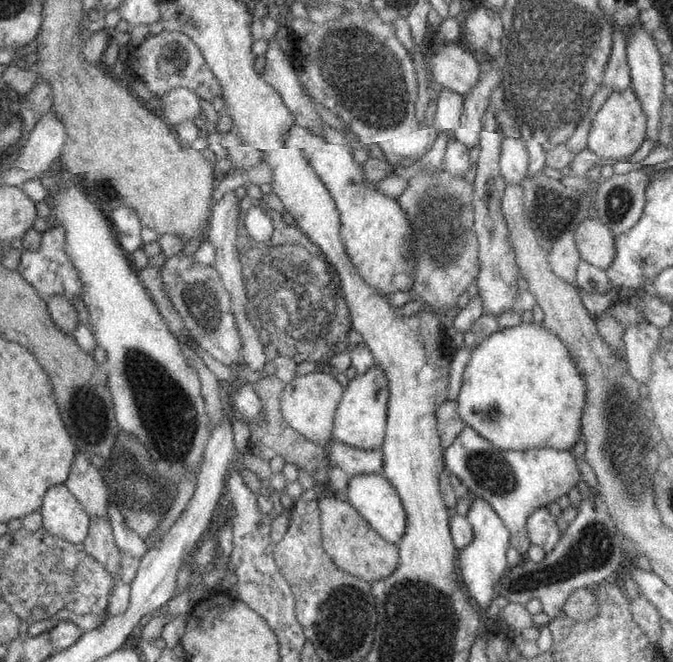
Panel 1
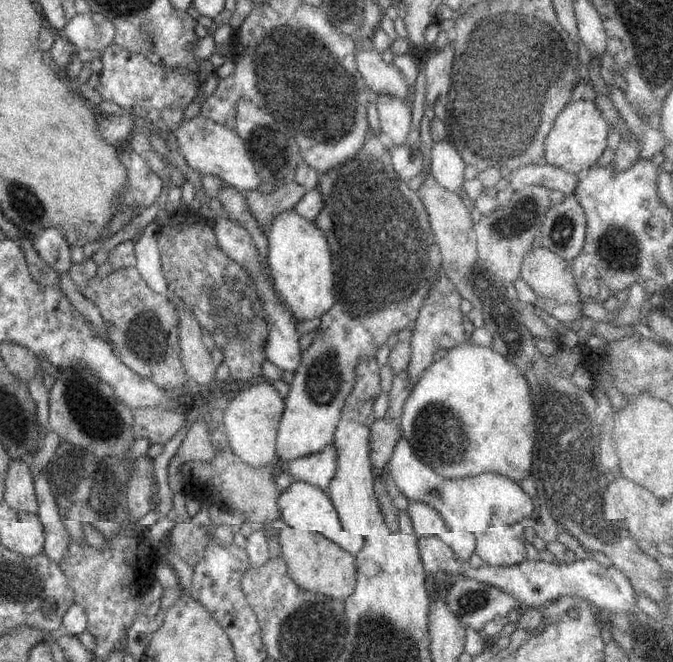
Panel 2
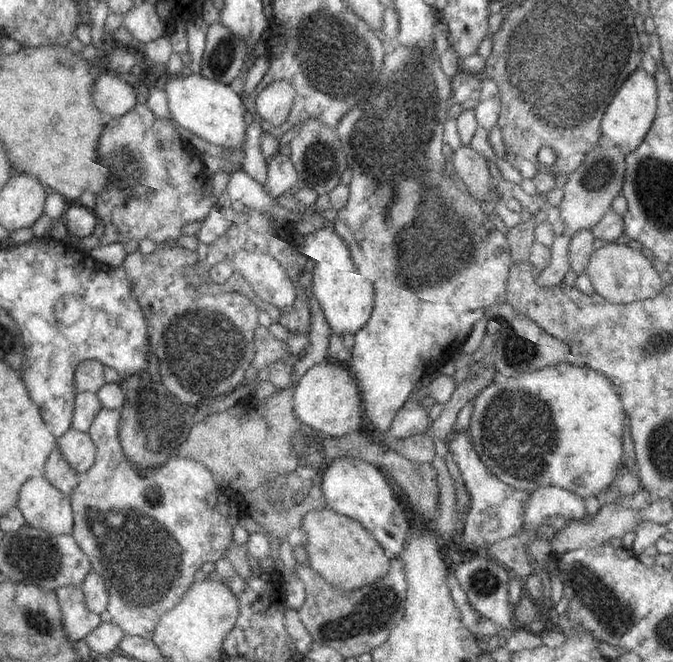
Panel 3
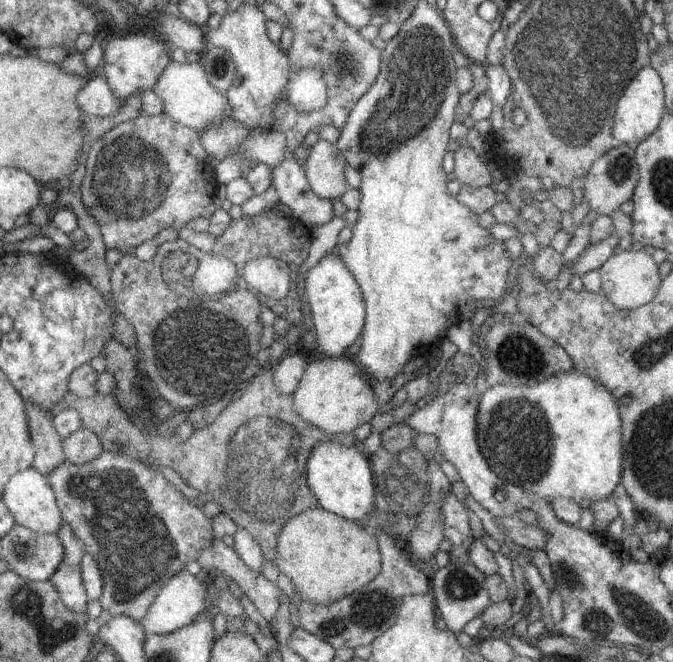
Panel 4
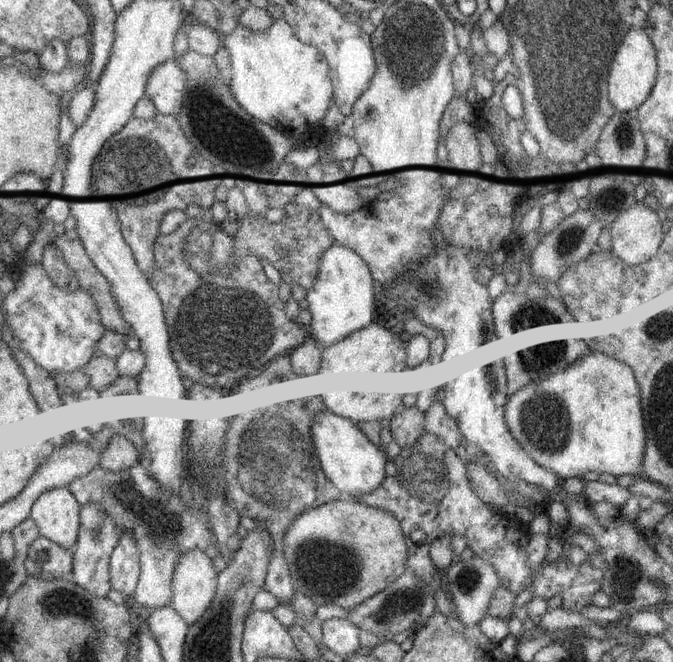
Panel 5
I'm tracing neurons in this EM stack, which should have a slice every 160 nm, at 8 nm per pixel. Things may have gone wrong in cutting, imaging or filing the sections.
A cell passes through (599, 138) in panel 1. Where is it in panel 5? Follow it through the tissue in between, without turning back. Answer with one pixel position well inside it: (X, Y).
(633, 71)

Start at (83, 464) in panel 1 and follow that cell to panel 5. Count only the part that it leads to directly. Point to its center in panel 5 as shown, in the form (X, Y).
(119, 455)

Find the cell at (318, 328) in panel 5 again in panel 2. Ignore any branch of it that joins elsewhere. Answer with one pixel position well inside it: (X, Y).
(298, 260)

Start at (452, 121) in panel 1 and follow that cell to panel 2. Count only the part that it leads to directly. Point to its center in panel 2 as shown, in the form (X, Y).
(394, 120)

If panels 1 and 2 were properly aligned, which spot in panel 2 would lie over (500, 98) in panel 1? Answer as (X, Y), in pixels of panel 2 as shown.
(456, 114)

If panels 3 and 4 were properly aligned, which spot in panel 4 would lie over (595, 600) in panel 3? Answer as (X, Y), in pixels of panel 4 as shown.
(587, 597)

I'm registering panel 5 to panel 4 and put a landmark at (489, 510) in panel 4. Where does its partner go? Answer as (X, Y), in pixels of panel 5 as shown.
(513, 490)

